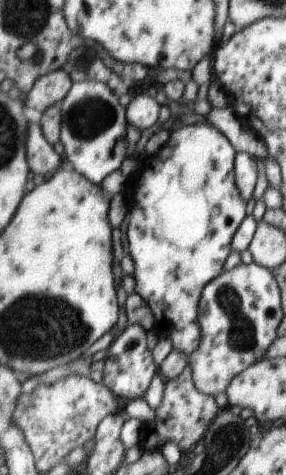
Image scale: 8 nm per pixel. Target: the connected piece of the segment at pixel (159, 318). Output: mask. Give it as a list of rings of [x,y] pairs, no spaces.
[[[196,124],[193,126],[184,126],[183,128],[174,130],[168,136],[165,143],[160,146],[152,155],[143,158],[140,163],[138,175],[131,173],[126,177],[122,193],[124,194],[128,211],[130,211],[130,220],[126,230],[123,234],[122,241],[125,244],[126,251],[129,253],[133,263],[134,272],[133,279],[135,280],[134,293],[137,293],[142,301],[151,309],[153,313],[155,330],[162,336],[170,340],[171,347],[174,350],[181,351],[186,357],[190,356],[199,347],[201,341],[201,332],[197,321],[197,304],[200,299],[201,289],[213,280],[219,273],[222,263],[228,254],[231,252],[230,244],[236,235],[241,221],[245,219],[245,201],[238,193],[236,186],[236,171],[233,169],[233,164],[236,162],[236,153],[230,146],[230,143],[223,134],[218,132],[216,128]]]

